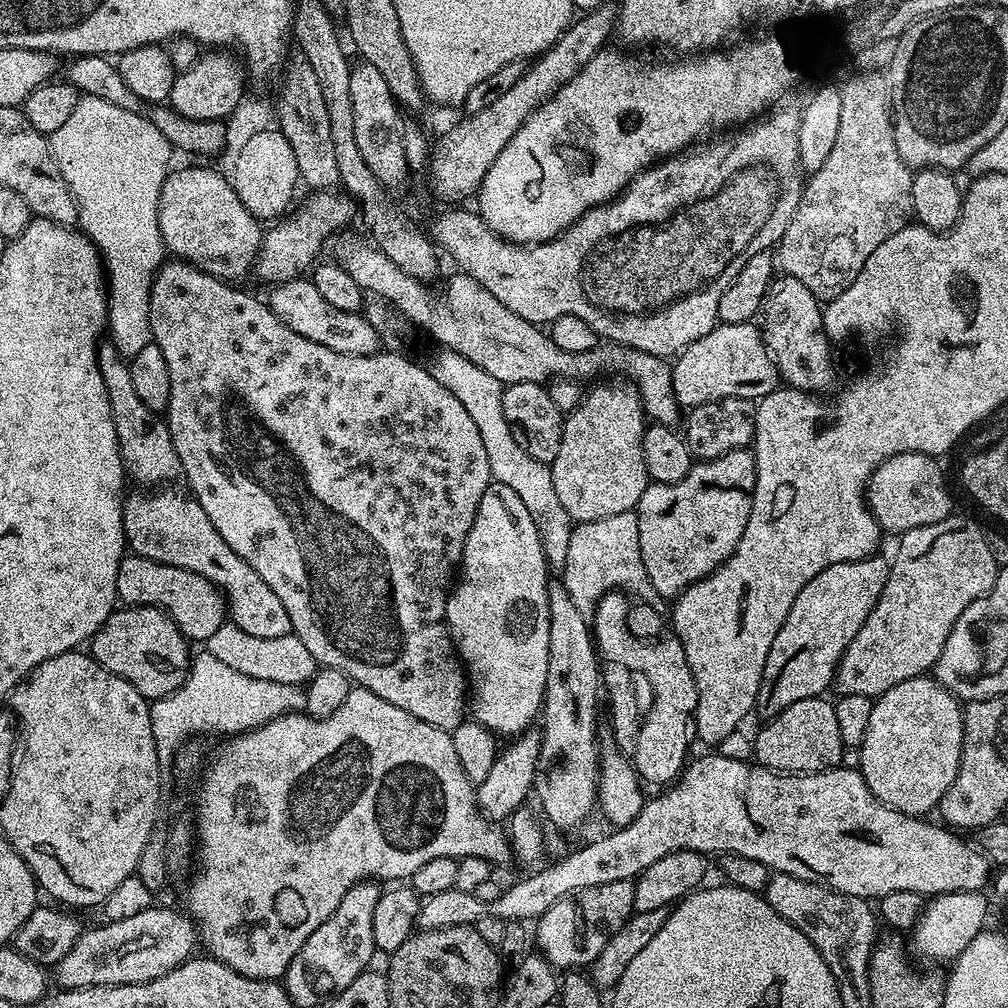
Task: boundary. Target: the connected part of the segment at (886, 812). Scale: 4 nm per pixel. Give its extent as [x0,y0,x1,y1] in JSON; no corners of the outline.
[494,754,990,922]

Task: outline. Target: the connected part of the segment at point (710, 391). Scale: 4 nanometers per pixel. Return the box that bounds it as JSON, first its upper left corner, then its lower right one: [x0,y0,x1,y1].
[672,322,781,410]

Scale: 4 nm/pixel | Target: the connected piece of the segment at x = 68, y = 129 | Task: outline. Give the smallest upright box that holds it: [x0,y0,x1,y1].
[50,95,174,360]

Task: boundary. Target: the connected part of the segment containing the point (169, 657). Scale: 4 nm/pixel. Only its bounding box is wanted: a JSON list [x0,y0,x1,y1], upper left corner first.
[90,606,190,701]

